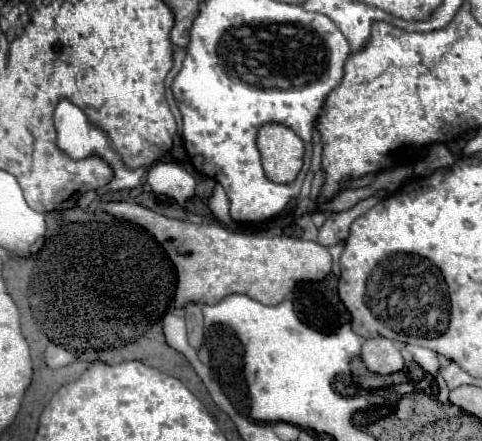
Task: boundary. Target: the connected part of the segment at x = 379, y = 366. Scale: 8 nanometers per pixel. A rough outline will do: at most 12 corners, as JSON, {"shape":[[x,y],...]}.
{"shape":[[368,338],[362,360],[368,370],[392,374],[404,368],[398,346]]}

